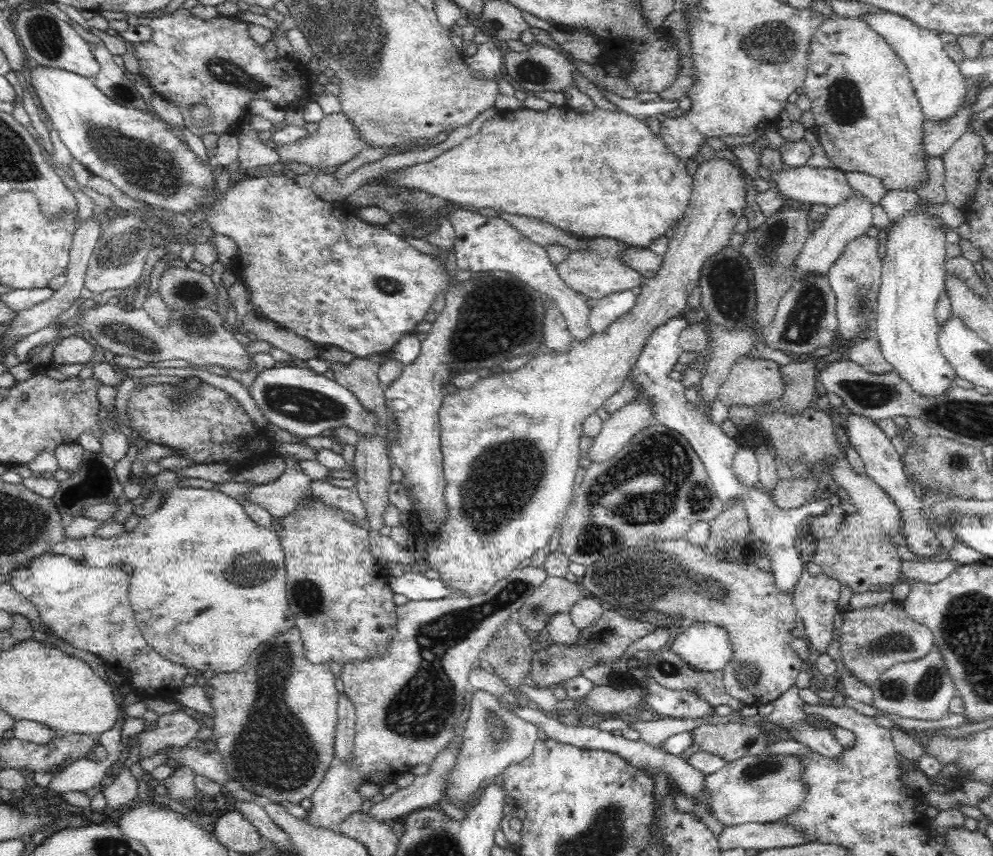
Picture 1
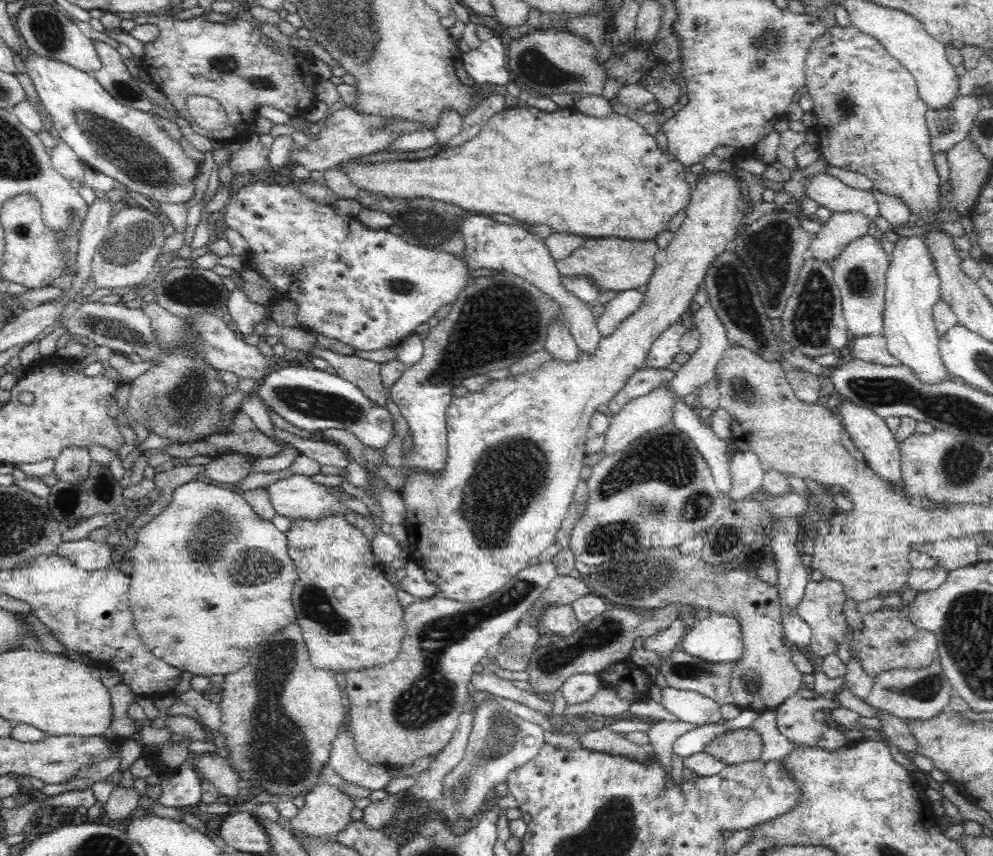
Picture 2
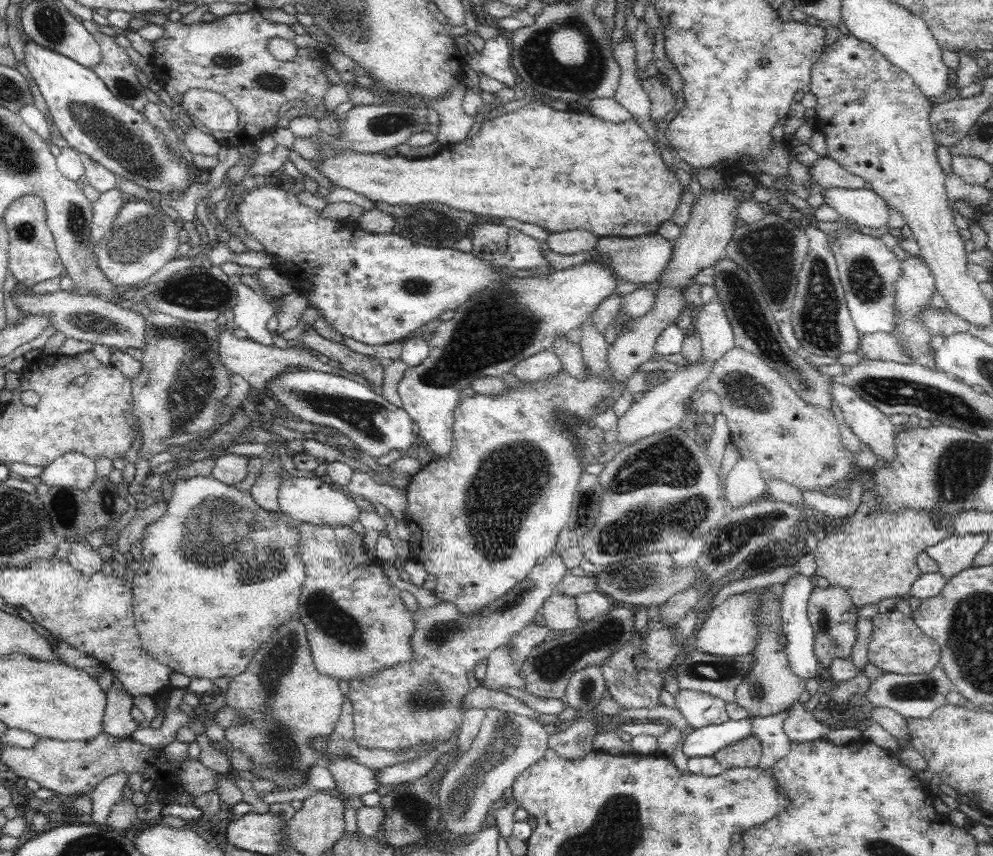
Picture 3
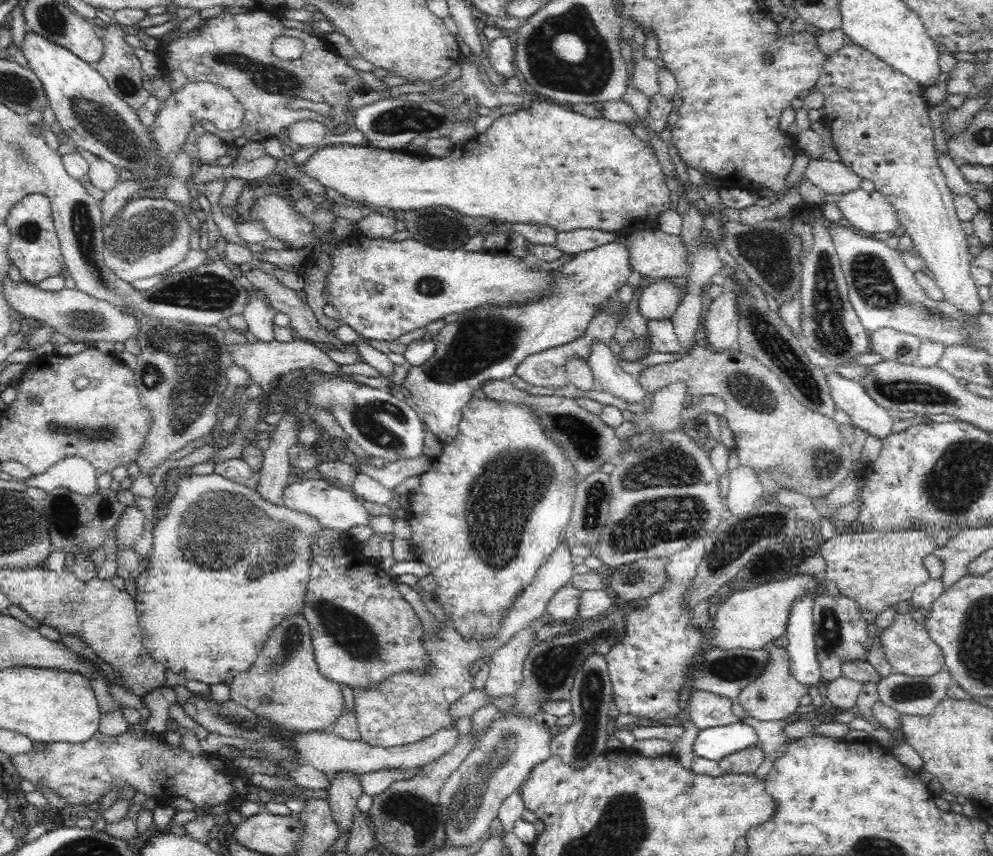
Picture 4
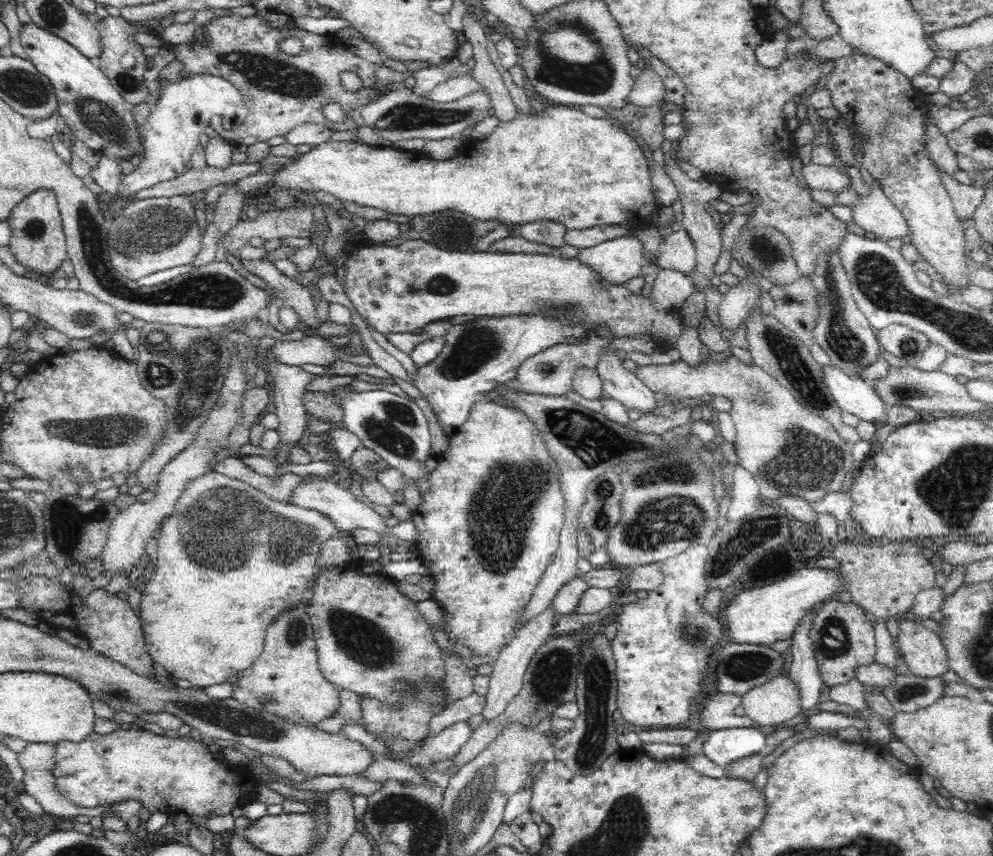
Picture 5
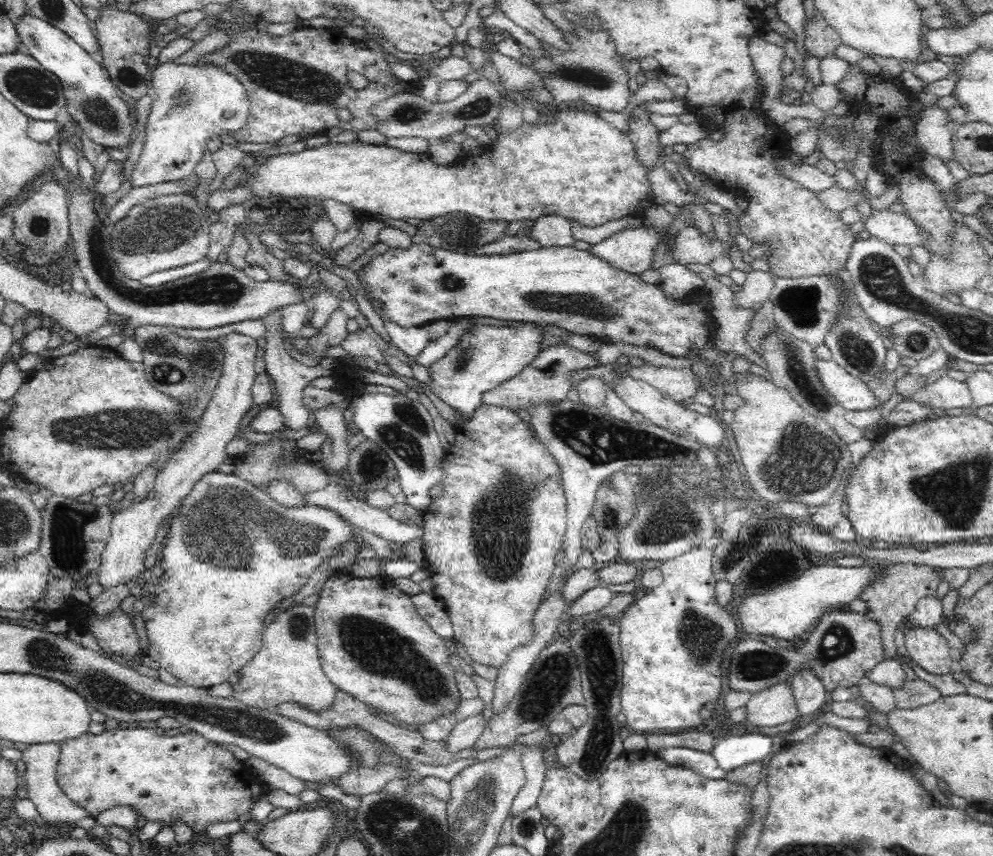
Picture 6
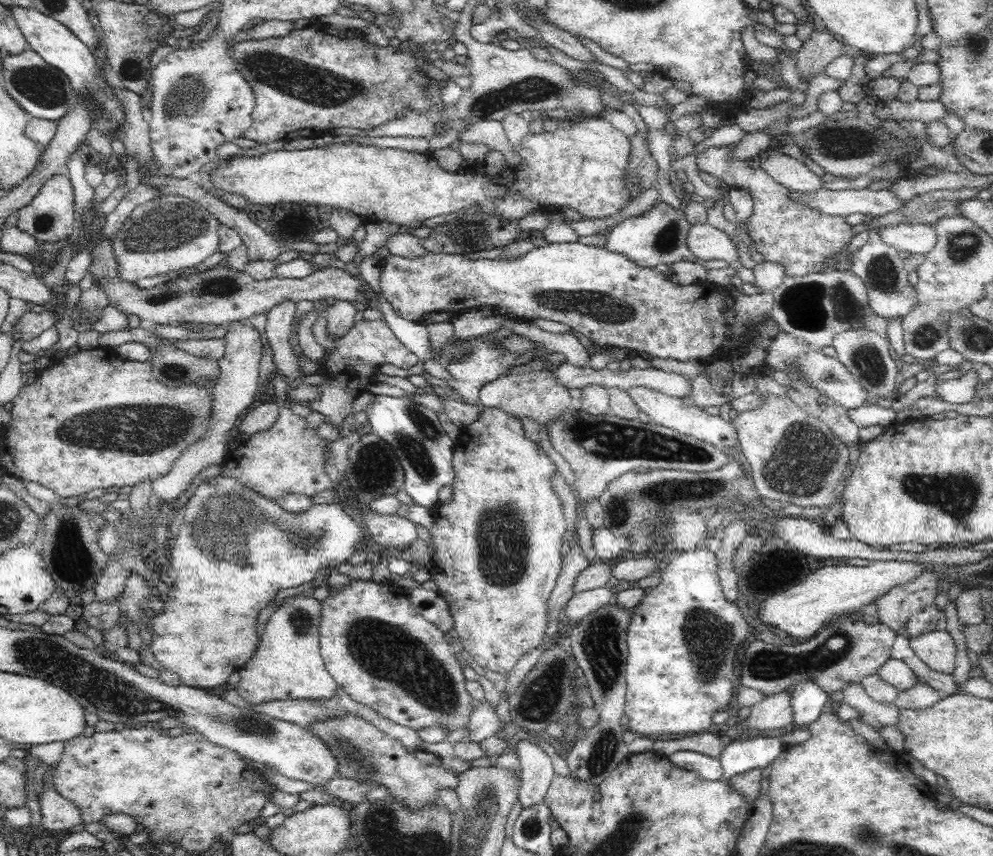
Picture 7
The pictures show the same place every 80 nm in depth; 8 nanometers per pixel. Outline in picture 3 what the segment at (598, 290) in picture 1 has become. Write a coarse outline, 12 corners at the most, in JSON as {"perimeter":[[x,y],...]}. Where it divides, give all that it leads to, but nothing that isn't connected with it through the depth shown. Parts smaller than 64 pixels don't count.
{"perimeter":[[657,233],[600,238],[554,270],[597,262],[617,282],[651,286],[671,255]]}

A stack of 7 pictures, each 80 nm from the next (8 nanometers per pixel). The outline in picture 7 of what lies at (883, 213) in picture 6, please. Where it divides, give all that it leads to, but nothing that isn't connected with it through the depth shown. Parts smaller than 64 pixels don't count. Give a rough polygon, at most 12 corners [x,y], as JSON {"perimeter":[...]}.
{"perimeter":[[886,224],[873,232],[886,244],[925,255],[937,241],[934,226]]}

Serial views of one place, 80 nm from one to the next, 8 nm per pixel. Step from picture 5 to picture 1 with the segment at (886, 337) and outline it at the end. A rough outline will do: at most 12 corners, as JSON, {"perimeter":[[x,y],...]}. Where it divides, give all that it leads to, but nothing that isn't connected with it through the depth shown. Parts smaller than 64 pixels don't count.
{"perimeter":[[874,336],[853,346],[847,357],[868,374],[890,374]]}

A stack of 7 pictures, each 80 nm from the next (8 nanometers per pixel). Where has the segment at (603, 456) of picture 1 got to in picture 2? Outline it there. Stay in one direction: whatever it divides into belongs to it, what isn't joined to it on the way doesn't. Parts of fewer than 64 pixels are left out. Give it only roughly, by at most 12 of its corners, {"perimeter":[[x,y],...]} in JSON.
{"perimeter":[[661,388],[611,416],[599,451],[620,452],[668,423],[671,394]]}

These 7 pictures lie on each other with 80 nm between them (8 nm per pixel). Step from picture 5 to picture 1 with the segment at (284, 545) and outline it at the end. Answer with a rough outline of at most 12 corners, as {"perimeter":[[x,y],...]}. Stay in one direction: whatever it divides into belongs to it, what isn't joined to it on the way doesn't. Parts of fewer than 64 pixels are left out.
{"perimeter":[[178,487],[132,532],[48,554],[130,564],[161,656],[234,672],[295,628],[284,553]]}

